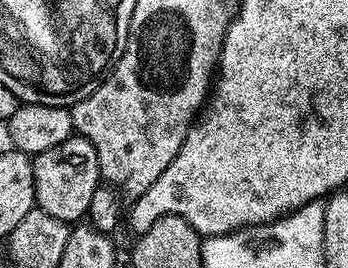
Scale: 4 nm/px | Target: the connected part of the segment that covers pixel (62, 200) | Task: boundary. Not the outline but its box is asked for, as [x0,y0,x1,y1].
[33,135,101,223]

